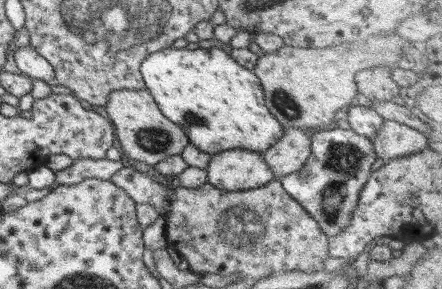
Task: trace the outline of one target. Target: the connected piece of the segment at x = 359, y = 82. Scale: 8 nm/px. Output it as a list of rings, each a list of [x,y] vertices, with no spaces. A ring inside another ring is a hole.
[[[390,65],[361,69],[353,75],[356,91],[369,100],[390,101],[398,94],[399,87],[392,81]]]

